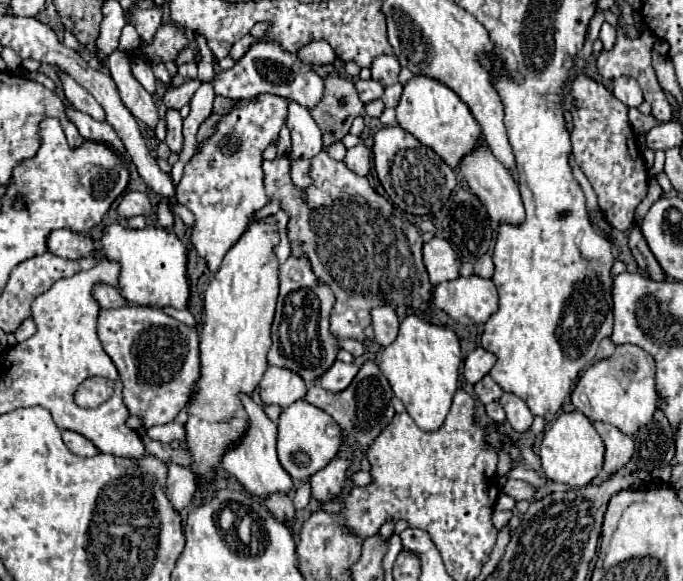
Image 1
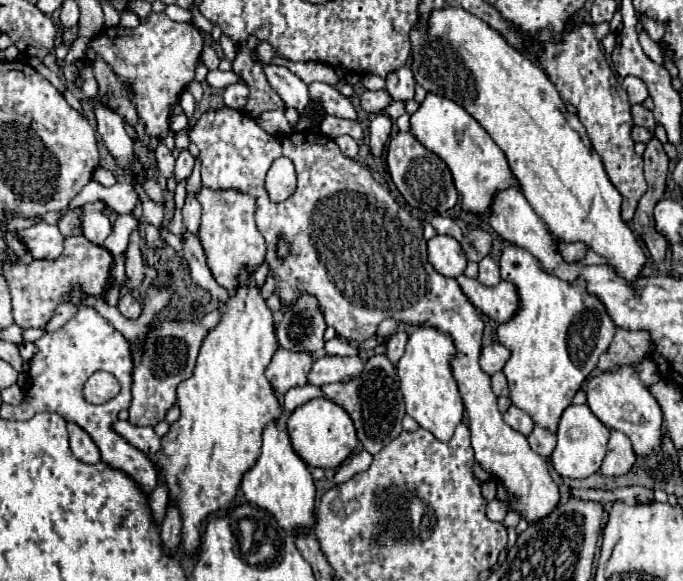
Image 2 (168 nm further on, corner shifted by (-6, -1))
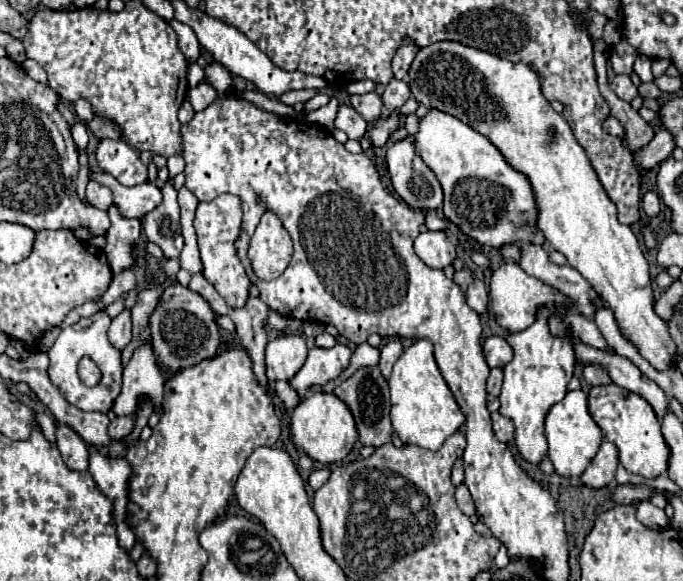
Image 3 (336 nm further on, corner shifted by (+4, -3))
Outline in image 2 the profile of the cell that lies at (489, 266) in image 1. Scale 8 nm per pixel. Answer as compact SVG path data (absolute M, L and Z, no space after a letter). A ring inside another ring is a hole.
M488 255L480 261L480 275L478 275L478 281L482 285L496 285L500 283L500 271L498 271L498 263Z

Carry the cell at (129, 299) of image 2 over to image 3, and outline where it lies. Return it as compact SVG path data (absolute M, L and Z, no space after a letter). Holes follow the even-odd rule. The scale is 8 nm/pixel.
M122 311L116 319L112 319L112 325L108 329L108 341L116 349L124 349L132 339L132 317L130 311Z

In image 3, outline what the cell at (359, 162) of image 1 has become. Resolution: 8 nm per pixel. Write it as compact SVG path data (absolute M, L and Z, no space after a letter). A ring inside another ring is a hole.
M390 113L386 119L374 121L374 123L370 125L370 141L372 141L372 145L374 145L374 147L382 147L382 145L388 141L388 137L390 137L396 129L400 129L400 127L404 125L402 117L404 117L404 115L400 115L400 113Z

